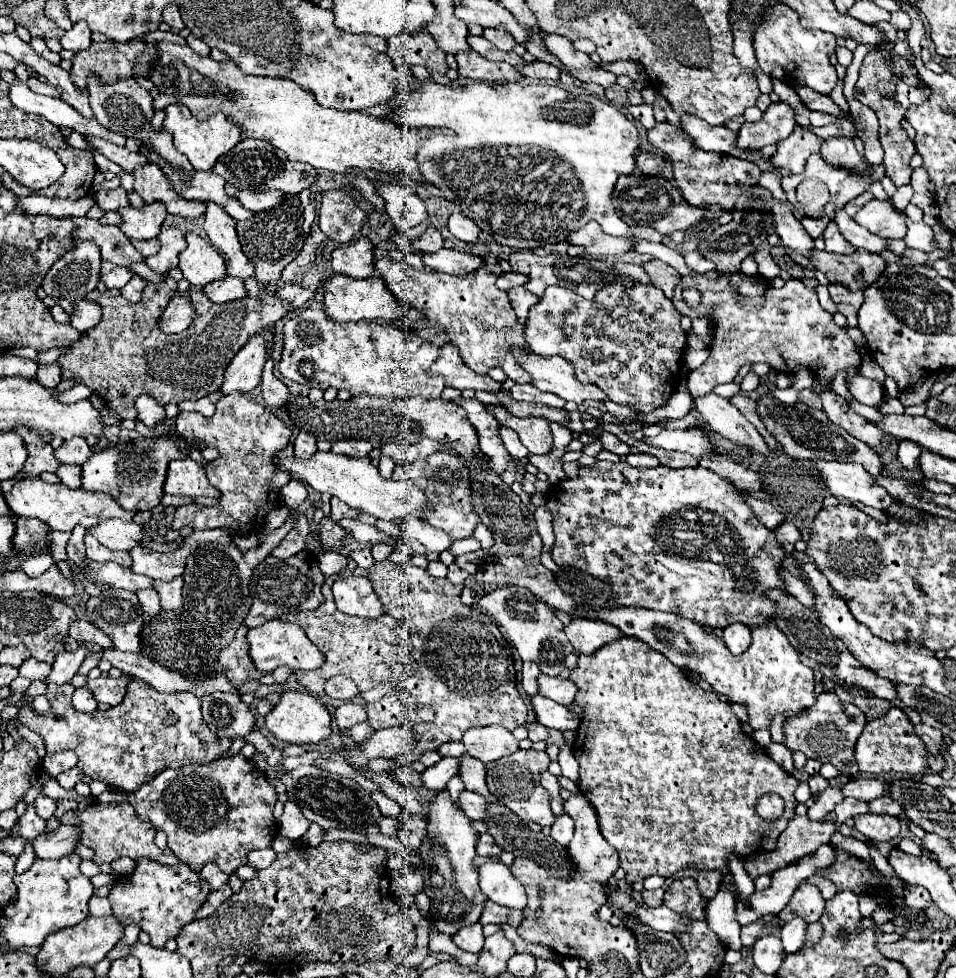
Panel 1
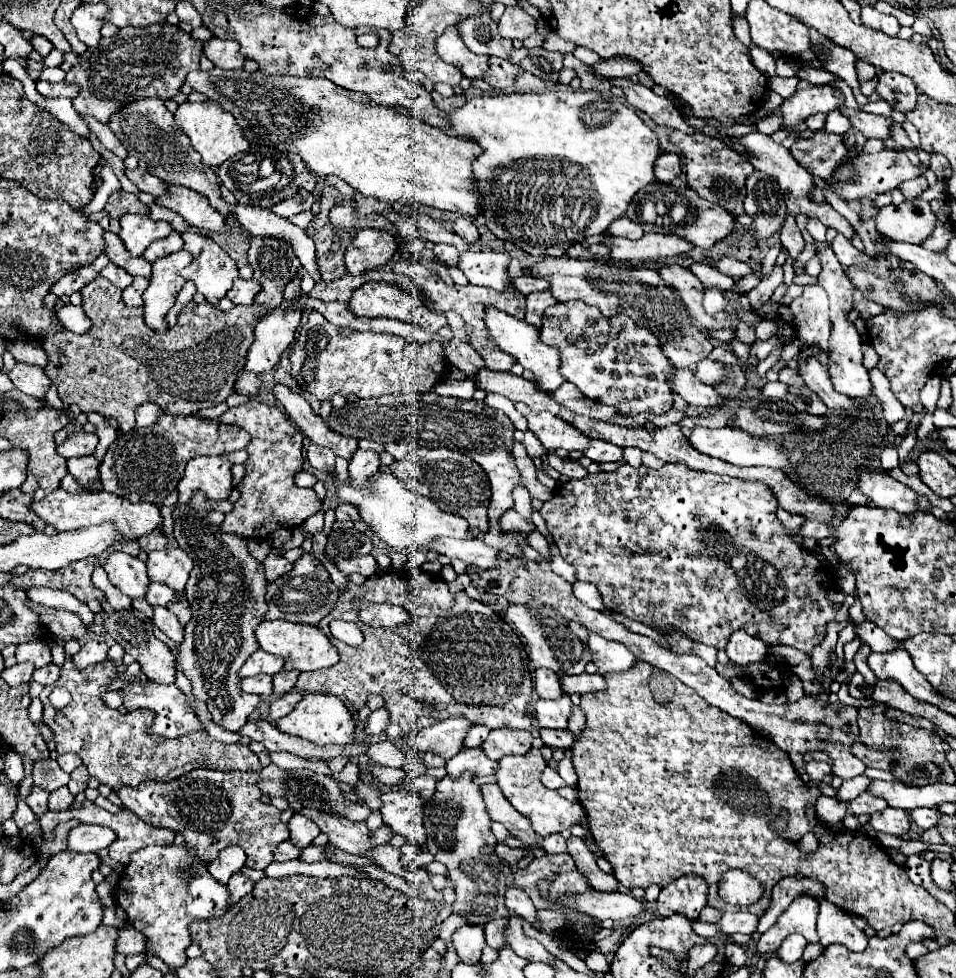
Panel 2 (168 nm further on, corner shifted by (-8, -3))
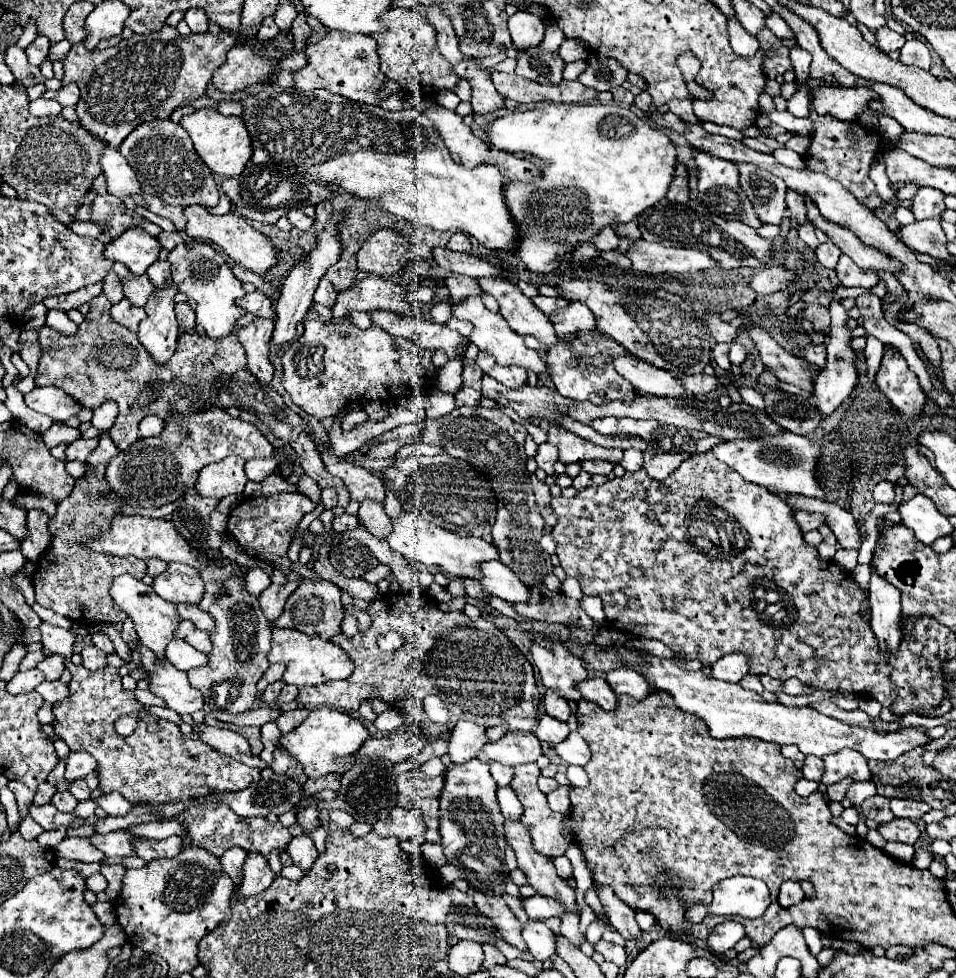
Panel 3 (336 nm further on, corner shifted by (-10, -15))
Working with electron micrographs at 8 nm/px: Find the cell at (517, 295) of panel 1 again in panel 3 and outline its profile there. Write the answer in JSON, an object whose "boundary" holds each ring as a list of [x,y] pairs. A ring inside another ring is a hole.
{"boundary":[[[568,303],[566,307],[560,307],[560,311],[554,311],[548,319],[554,323],[554,331],[562,339],[582,329],[594,329],[594,315],[582,303]]]}

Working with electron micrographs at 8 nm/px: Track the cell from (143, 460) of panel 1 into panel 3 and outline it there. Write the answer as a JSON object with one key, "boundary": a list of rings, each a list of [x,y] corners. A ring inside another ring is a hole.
{"boundary":[[[218,407],[192,413],[182,419],[172,415],[166,419],[162,437],[138,439],[126,451],[120,451],[106,467],[106,481],[110,483],[110,489],[128,505],[148,509],[162,507],[182,497],[188,487],[194,487],[202,467],[222,461],[232,453],[240,455],[242,459],[270,457],[274,447],[256,425],[232,419],[224,409]]]}

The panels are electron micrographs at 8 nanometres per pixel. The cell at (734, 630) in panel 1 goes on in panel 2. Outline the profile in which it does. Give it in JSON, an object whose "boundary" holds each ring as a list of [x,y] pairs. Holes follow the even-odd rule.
{"boundary":[[[736,631],[726,645],[726,655],[732,663],[746,667],[750,663],[758,663],[760,659],[764,659],[766,649],[766,643],[762,643],[758,637],[748,635],[746,631]]]}

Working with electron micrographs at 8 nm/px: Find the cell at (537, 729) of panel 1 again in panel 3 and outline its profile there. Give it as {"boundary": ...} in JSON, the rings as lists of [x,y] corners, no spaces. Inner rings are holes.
{"boundary":[[[572,731],[562,743],[554,745],[554,751],[568,765],[586,765],[590,761],[590,749],[576,731]]]}

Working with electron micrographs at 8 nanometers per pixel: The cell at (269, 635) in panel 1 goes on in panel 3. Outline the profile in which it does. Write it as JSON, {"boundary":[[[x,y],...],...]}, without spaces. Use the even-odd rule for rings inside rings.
{"boundary":[[[272,629],[272,649],[268,653],[268,661],[284,663],[286,665],[284,683],[290,683],[296,687],[320,685],[326,681],[346,679],[354,671],[354,665],[344,649],[340,649],[334,643],[324,641],[316,635],[306,635],[306,633],[294,631],[294,629]]]}

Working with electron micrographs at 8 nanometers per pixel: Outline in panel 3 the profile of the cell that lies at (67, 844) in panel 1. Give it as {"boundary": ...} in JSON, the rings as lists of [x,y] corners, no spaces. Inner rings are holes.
{"boundary":[[[112,831],[112,833],[94,833],[88,841],[102,851],[106,857],[130,857],[132,855],[132,835],[128,831]]]}

